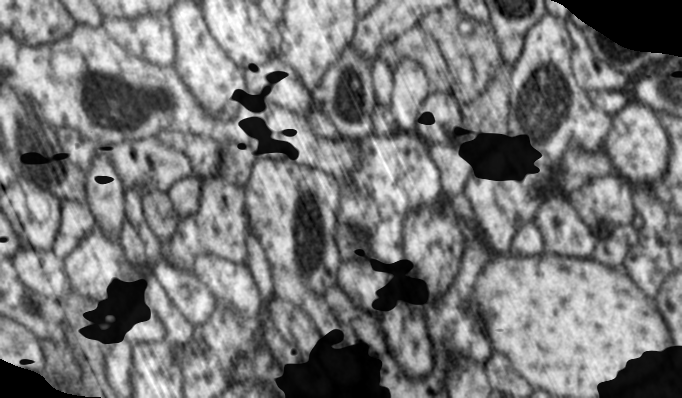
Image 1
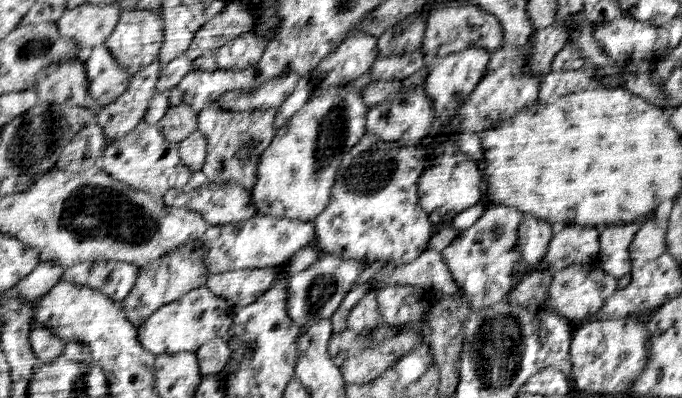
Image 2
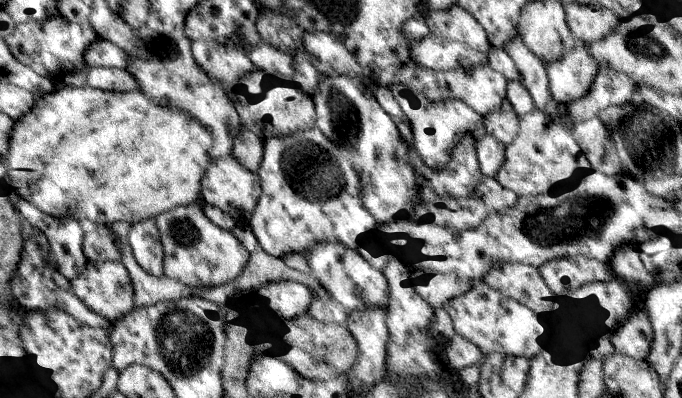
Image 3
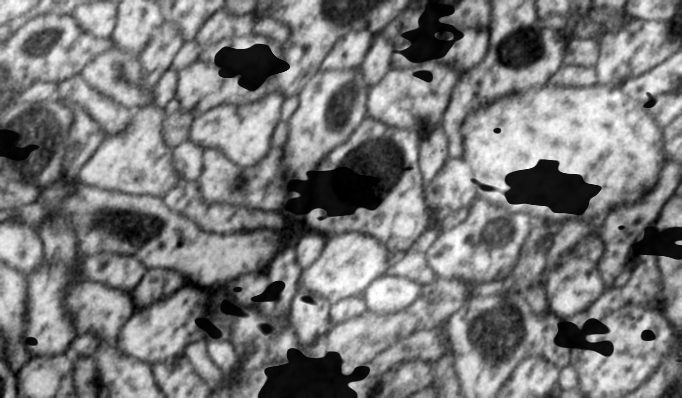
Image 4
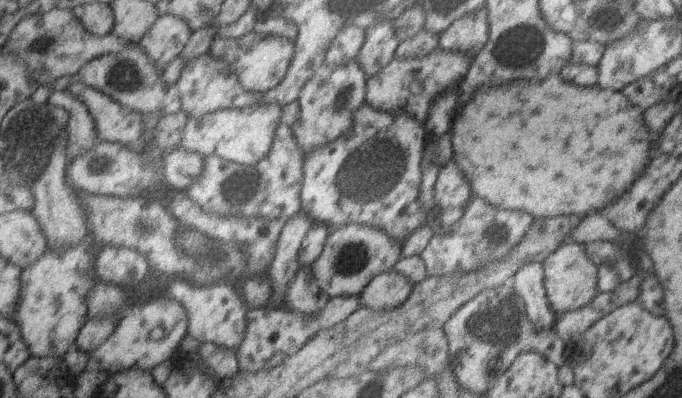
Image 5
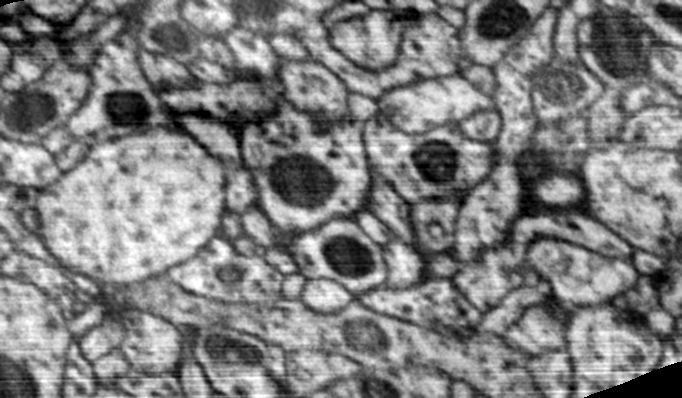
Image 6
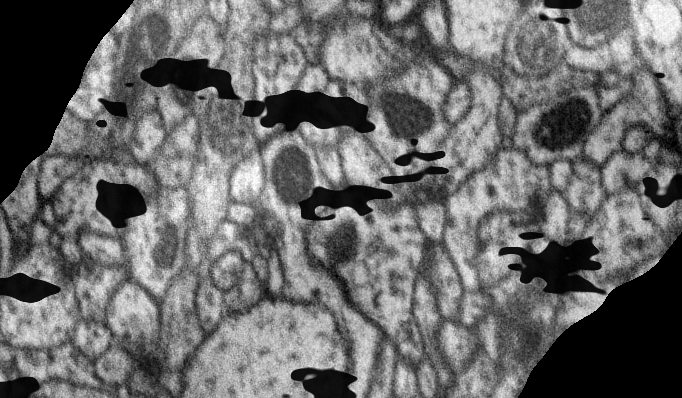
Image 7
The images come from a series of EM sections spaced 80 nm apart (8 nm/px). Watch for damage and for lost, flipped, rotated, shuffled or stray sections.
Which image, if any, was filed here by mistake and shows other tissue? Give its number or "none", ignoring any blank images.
none

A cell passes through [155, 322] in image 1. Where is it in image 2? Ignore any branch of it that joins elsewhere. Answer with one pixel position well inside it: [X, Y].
[185, 11]

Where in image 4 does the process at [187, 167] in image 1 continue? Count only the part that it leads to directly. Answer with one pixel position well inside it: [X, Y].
[137, 161]

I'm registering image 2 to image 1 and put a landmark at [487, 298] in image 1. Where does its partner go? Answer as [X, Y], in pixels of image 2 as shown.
[513, 158]

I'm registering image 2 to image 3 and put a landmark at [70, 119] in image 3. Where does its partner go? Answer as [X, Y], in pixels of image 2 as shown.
[611, 119]

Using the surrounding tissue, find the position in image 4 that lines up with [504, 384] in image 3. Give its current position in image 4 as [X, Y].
[177, 384]

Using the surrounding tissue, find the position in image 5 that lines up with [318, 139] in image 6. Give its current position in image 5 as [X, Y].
[343, 135]

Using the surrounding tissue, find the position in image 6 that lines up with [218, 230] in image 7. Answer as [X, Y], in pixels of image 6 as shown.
[263, 299]

